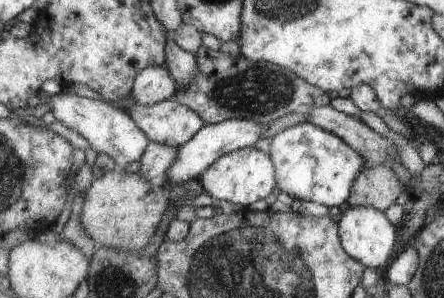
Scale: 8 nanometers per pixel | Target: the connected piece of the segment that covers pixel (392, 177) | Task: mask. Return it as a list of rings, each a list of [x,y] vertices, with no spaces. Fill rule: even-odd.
[[[370,165],[365,167],[365,171],[361,175],[357,175],[348,204],[351,207],[375,207],[379,211],[386,212],[395,205],[397,197],[405,191],[407,191],[407,186],[399,180],[395,170],[385,167],[385,165]]]

